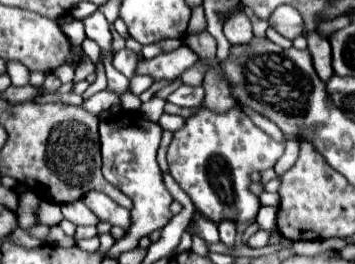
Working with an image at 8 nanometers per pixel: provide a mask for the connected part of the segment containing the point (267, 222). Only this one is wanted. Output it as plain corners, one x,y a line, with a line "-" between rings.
263,206
259,210
259,216
257,216
257,224
261,230
271,230
275,228
275,222
277,222
277,208
275,206

